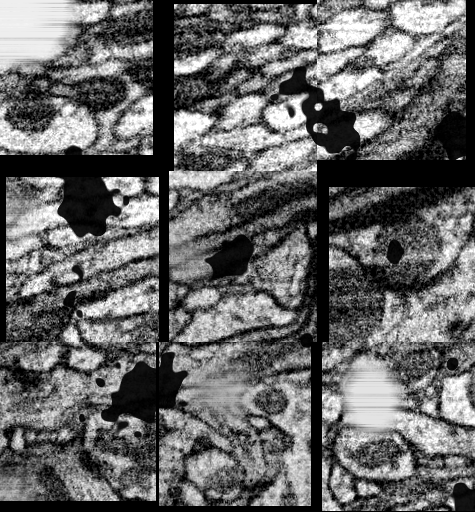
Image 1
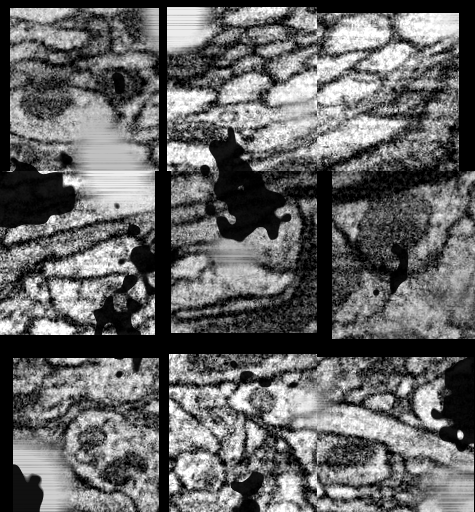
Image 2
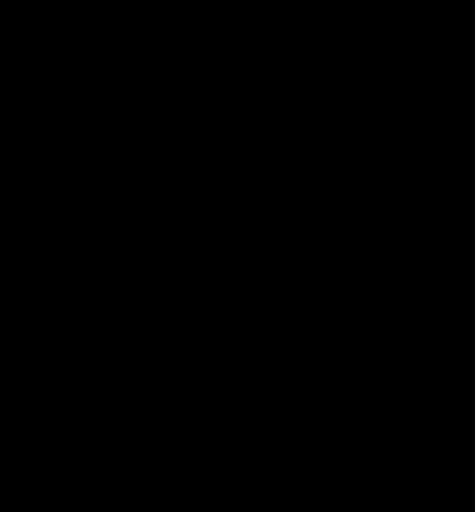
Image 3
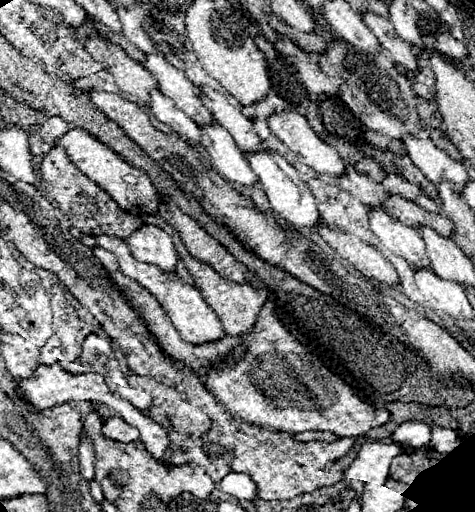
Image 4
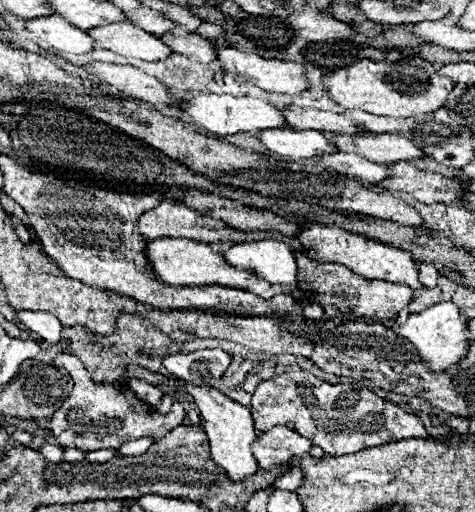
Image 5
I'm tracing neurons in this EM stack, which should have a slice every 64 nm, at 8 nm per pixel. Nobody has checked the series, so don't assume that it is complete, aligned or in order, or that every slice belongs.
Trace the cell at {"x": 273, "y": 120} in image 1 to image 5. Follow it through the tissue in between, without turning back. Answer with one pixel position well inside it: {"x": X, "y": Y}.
{"x": 125, "y": 40}

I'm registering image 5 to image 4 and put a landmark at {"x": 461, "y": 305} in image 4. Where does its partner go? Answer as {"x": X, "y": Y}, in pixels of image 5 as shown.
{"x": 56, "y": 28}

